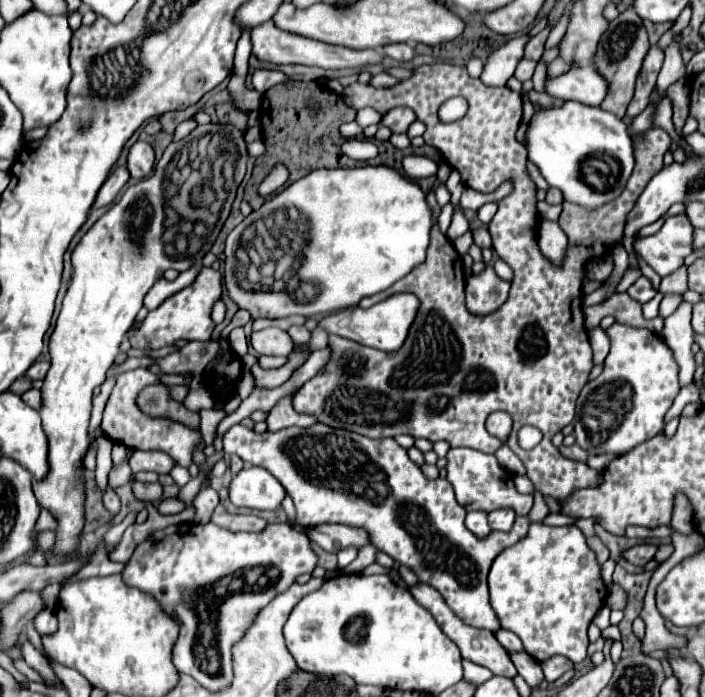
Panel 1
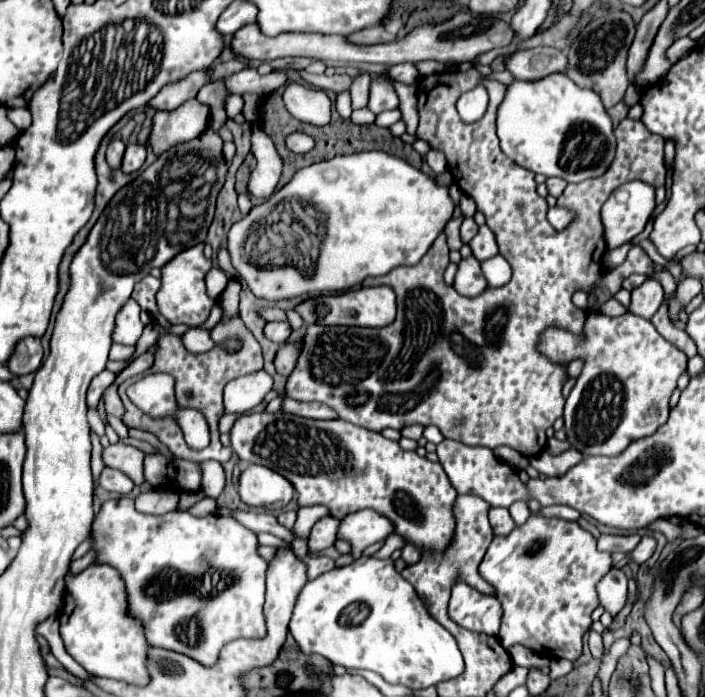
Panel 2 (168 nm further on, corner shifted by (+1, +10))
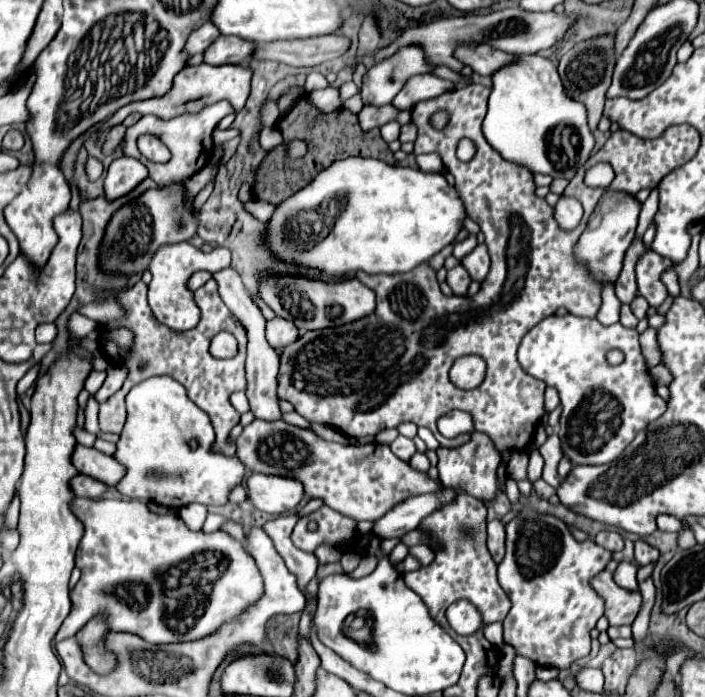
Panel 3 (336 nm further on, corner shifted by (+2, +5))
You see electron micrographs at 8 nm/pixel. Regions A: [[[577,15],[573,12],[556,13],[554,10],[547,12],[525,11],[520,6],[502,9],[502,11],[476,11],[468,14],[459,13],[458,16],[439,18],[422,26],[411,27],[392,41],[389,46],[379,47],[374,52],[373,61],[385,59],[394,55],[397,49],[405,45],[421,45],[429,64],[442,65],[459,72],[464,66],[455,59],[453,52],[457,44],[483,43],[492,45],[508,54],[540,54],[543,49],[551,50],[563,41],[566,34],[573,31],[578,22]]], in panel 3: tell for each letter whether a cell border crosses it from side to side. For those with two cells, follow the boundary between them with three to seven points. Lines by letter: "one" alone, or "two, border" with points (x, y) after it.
A: one

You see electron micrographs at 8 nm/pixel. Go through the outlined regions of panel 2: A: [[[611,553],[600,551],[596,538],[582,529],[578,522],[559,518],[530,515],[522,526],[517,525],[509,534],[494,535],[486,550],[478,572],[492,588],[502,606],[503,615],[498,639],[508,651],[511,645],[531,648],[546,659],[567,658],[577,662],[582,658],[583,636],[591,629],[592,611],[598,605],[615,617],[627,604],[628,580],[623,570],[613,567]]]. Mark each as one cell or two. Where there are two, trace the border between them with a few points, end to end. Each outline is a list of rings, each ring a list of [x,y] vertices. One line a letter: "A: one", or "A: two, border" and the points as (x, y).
A: two, border (612, 566), (597, 582), (596, 590), (599, 604)

